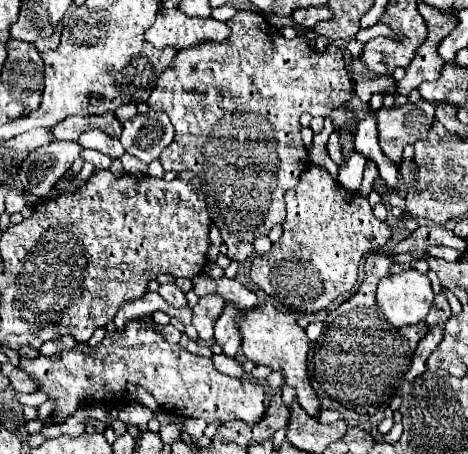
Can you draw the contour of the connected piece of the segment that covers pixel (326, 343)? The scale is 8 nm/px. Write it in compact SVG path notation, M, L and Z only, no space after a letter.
M372 254L366 258L366 278L362 286L352 298L326 314L324 330L312 348L312 376L320 390L328 392L340 406L366 416L374 416L380 408L388 406L410 368L420 338L430 330L424 322L408 328L392 328L392 324L380 316L380 308L376 308L376 288L382 276L390 274L390 264L386 254Z

